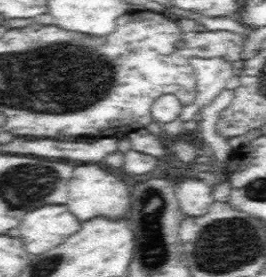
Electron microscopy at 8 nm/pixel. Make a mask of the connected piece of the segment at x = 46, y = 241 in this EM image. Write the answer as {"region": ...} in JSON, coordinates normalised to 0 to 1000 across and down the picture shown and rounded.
{"region":[[[192,736],[86,776],[64,830],[94,906],[120,924],[237,881],[305,827],[305,812],[252,740]]]}

